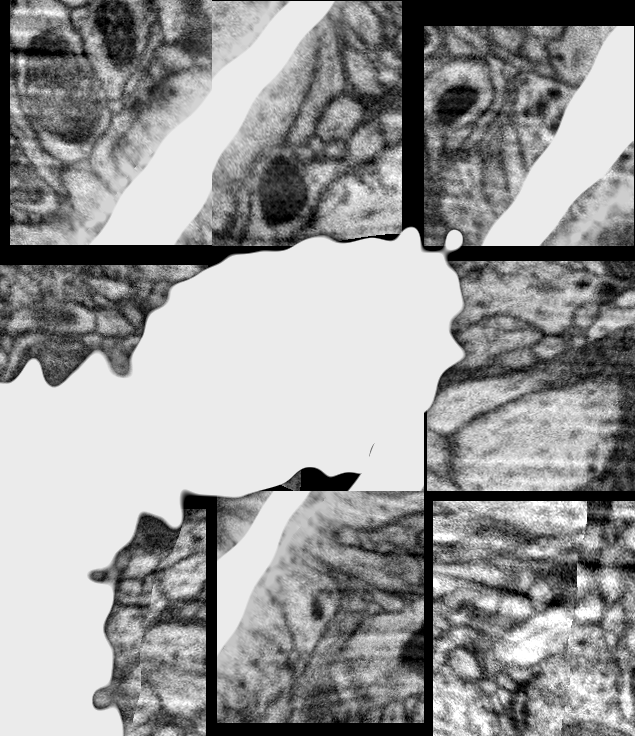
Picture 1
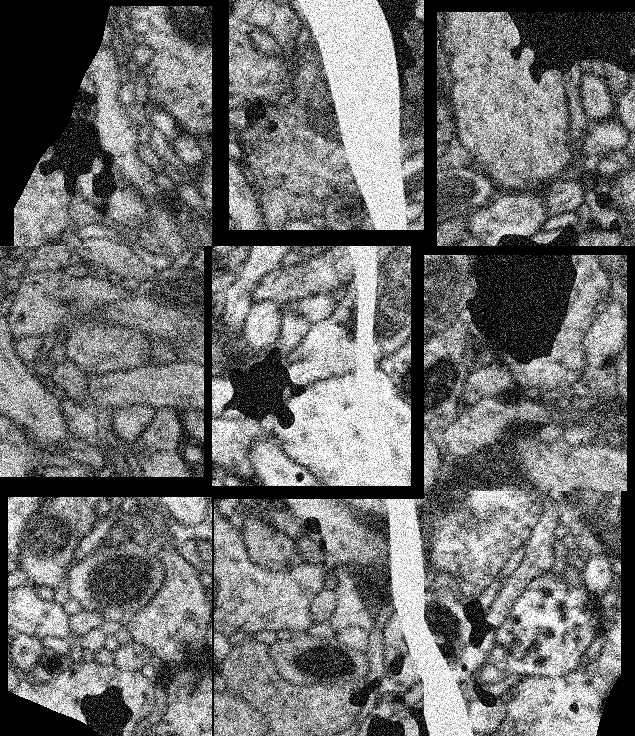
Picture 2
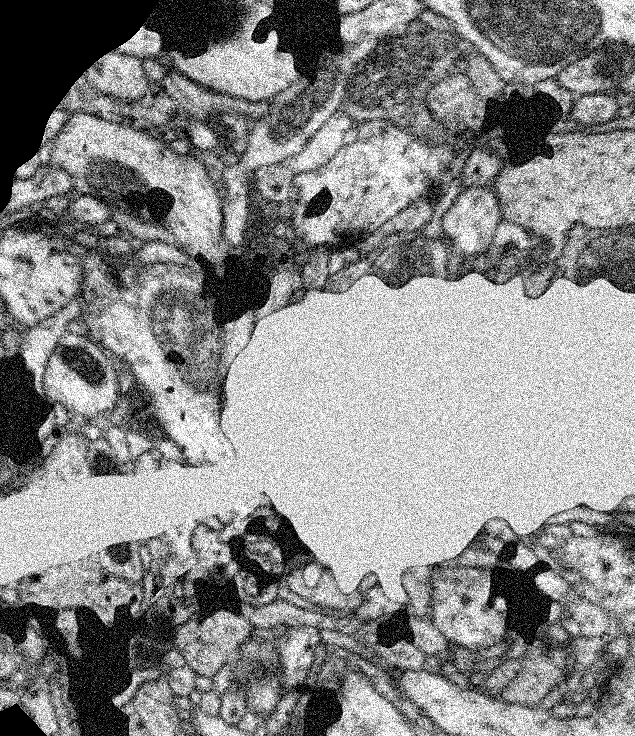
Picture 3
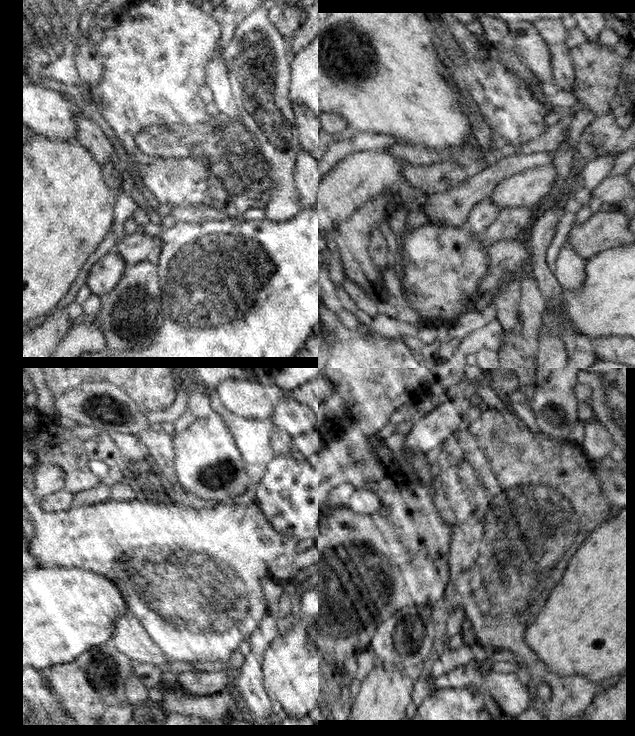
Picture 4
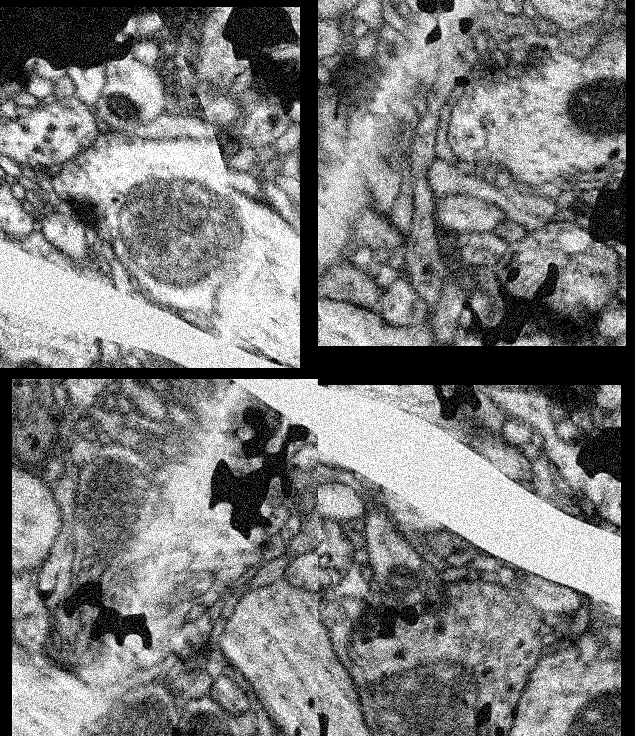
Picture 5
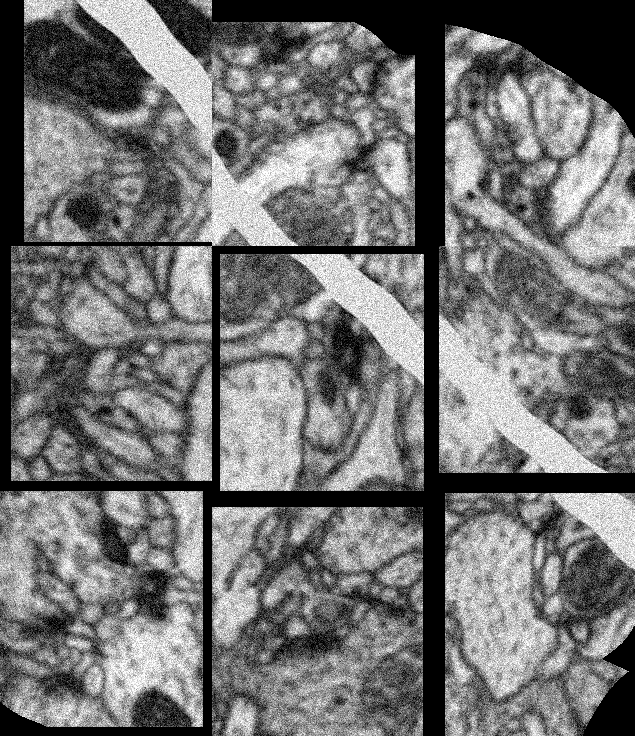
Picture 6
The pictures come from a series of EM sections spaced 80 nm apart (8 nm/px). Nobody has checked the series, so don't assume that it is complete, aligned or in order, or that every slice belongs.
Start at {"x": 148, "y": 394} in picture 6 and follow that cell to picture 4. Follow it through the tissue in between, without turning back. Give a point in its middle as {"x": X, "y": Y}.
{"x": 570, "y": 270}

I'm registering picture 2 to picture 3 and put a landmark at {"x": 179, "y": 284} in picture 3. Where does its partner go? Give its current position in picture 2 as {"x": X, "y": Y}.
{"x": 520, "y": 504}

